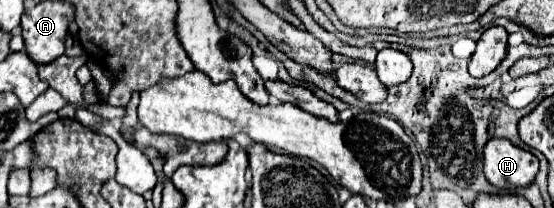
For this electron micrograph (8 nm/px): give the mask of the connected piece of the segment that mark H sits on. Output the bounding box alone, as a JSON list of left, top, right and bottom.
[484,138,538,192]

